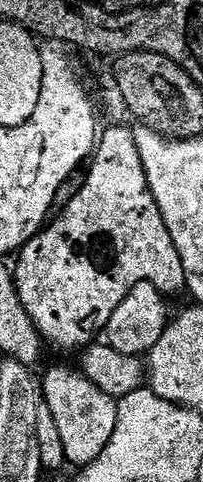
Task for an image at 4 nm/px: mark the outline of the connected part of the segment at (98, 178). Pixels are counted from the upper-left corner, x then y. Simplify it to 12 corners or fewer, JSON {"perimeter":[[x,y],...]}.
{"perimeter":[[133,131],[22,247],[49,345],[81,351],[136,284],[186,290]]}

